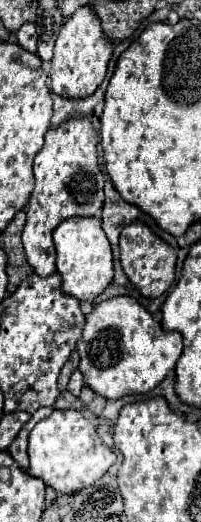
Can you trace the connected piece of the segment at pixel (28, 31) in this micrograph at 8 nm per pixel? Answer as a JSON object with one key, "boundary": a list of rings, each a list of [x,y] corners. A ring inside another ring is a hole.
{"boundary":[[[24,24],[16,32],[16,38],[18,38],[18,44],[22,48],[26,48],[32,54],[36,54],[36,28],[34,28],[34,24]]]}

